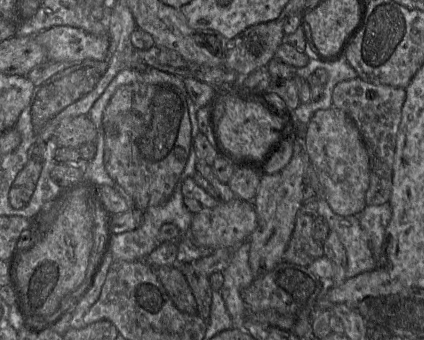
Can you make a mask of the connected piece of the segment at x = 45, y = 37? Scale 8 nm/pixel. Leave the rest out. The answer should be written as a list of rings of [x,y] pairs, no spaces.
[[[54,26],[34,36],[45,48],[46,60],[77,63],[83,60],[104,60],[109,37],[94,36],[71,26]]]

